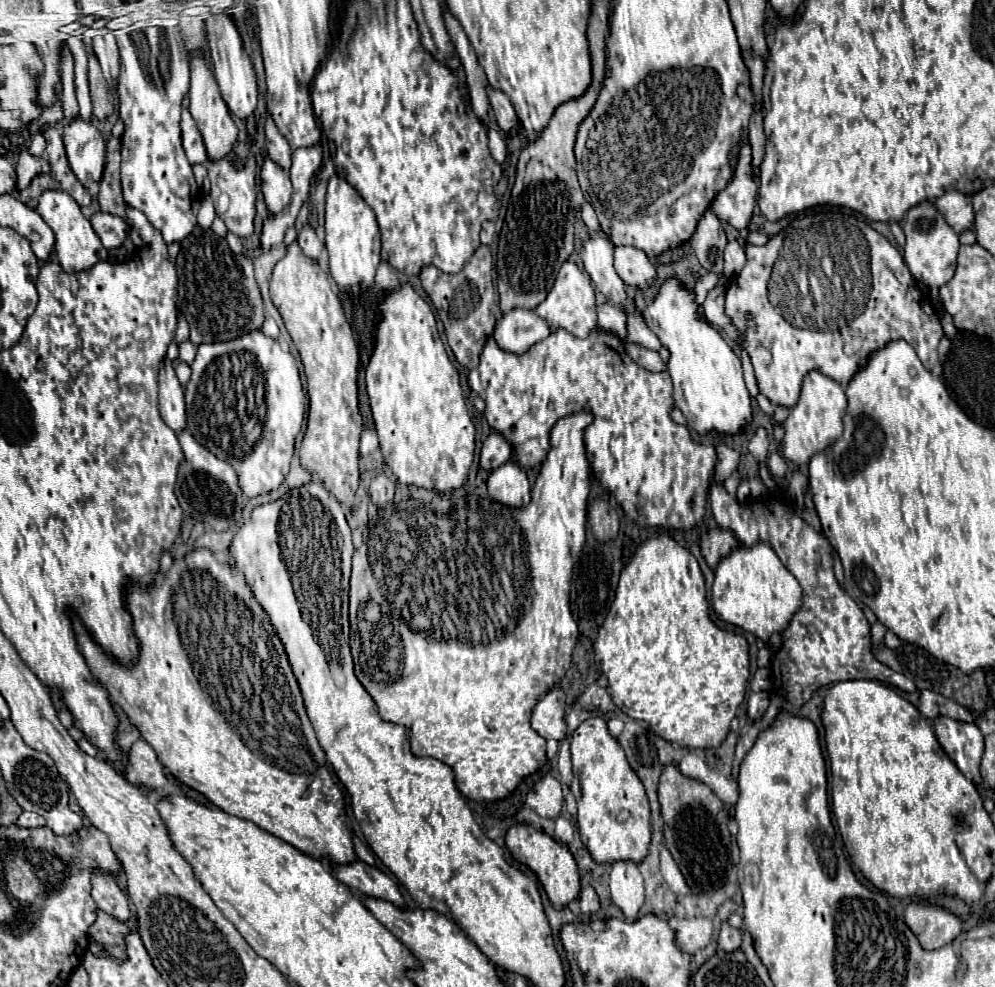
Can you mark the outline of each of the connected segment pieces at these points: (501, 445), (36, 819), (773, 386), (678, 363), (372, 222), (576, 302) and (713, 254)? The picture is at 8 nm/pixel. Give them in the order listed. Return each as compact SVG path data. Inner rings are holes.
M491 433L481 447L481 469L497 469L511 459L511 443L501 433Z
M25 811L25 813L21 813L21 817L17 819L17 825L19 827L43 827L45 825L45 819L41 817L41 815L37 815L37 813L31 813L31 811Z
M823 207L807 217L795 219L783 233L773 235L763 247L747 243L745 255L745 267L737 277L727 281L725 315L731 317L743 341L743 349L751 357L759 393L771 403L793 407L799 399L803 377L814 369L841 385L847 385L871 351L895 339L909 341L927 369L933 369L937 363L937 345L943 337L943 329L930 299L927 303L917 289L899 251L883 235L871 229L871 225L859 221L853 211ZM778 255L783 257L783 265L779 265L773 275L771 269L775 269L773 263L779 259Z
M669 279L661 285L657 299L641 311L645 325L671 351L667 363L673 379L675 405L687 417L687 425L699 435L717 431L721 435L739 435L751 423L751 397L743 381L739 357L709 325L699 321L695 295L683 289L681 281Z
M333 175L327 187L327 205L325 205L325 247L329 253L329 271L339 289L359 291L373 287L375 271L379 267L381 251L381 233L379 223L373 215L373 209L357 193L357 189L341 175Z
M565 261L561 271L557 273L555 285L549 291L547 299L535 309L539 317L543 317L551 329L567 329L575 337L585 339L593 329L597 329L597 299L595 299L595 289L591 285L591 279L587 273L583 273L575 263Z
M713 209L705 211L689 243L703 269L707 269L709 273L723 273L723 251L727 245L727 237Z

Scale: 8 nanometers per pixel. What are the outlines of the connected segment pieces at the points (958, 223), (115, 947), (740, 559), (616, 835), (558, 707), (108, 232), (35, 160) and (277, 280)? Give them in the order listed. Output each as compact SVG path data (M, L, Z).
M949 191L943 197L939 197L935 201L935 205L945 215L947 223L957 233L973 229L975 213L973 213L973 205L971 205L971 197L969 195L961 193L961 191Z
M97 909L97 919L89 927L89 941L101 943L103 949L117 959L125 959L125 945L123 935L129 931L127 923L117 921L113 915Z
M769 545L737 547L721 559L715 569L711 605L721 621L769 641L773 633L785 631L789 619L795 615L797 607L801 607L801 587Z
M601 717L583 721L569 743L573 761L573 781L569 787L577 799L577 827L581 841L601 865L613 861L641 863L647 857L651 841L649 801L641 781L629 767L621 745L611 737Z
M555 685L545 695L541 695L533 707L531 727L545 739L565 739L567 725L563 719L565 713L565 691L561 685Z
M95 213L91 217L91 225L95 229L95 233L99 235L101 243L105 245L105 249L113 249L123 245L123 241L127 239L127 221L123 217L111 215L111 213Z
M25 149L19 153L19 159L15 163L17 174L17 191L29 186L35 175L39 175L39 169L43 173L49 173L49 161L45 157L33 157Z
M293 243L287 247L287 255L273 267L271 299L285 321L307 375L309 419L299 451L301 465L317 475L325 489L347 507L347 511L353 511L355 493L359 489L359 437L363 431L357 401L359 353L335 285L329 275Z

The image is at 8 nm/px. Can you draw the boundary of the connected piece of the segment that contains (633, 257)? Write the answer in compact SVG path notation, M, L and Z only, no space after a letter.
M615 247L615 269L625 285L647 289L657 279L657 269L645 255L645 251L635 247Z

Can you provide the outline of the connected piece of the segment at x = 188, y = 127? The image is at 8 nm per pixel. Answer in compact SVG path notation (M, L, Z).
M183 109L183 115L181 115L181 137L183 137L183 147L185 147L189 163L191 165L205 163L205 159L207 159L205 143L203 143L203 137L201 137L199 129L193 123L193 117L191 117L189 109Z

